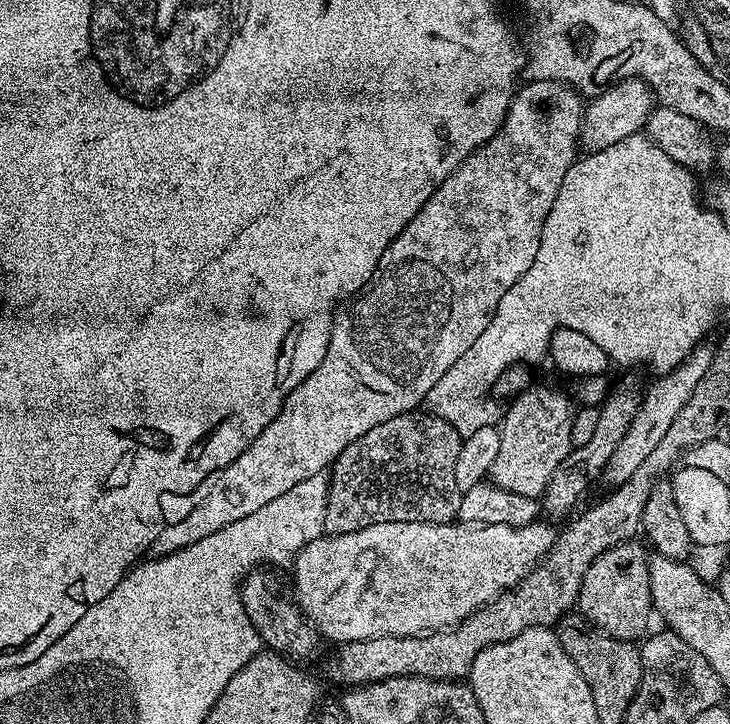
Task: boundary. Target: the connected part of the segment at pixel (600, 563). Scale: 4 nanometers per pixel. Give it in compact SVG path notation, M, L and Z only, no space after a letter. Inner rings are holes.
M614 548L606 550L606 554L599 556L593 565L590 566L590 570L586 570L586 574L582 578L582 586L580 587L578 612L593 628L600 629L607 636L636 642L649 631L648 619L653 619L654 616L652 595L650 594L650 574L648 573L650 556L649 553L646 554L644 552L624 551L628 550L617 550Z

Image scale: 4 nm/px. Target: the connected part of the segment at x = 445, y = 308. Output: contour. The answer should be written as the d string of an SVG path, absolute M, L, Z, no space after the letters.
M529 79L527 83L521 83L515 89L512 101L508 103L508 113L499 130L491 133L481 148L469 154L448 175L446 182L442 182L442 186L438 186L438 190L430 194L426 206L422 206L422 210L418 210L418 214L410 218L402 234L398 234L398 238L394 238L390 246L386 246L380 265L371 280L355 296L343 301L337 307L332 317L332 333L330 342L326 346L326 356L322 358L322 362L318 362L318 368L288 395L282 410L278 410L278 416L270 422L270 426L266 426L266 430L262 430L262 434L258 434L258 438L254 438L254 442L250 442L250 446L242 450L242 454L238 454L234 462L222 466L222 470L214 470L190 493L192 505L189 506L188 513L173 524L172 521L165 523L160 529L158 538L151 546L151 551L156 556L167 556L168 553L177 552L186 546L194 546L194 542L207 538L209 534L215 534L218 530L222 530L222 526L230 526L230 522L238 522L238 518L246 518L262 510L266 502L274 502L274 498L286 494L286 490L298 486L298 482L306 482L306 478L327 473L332 463L342 454L342 450L346 450L350 442L362 438L366 430L374 430L374 426L382 426L382 422L390 422L390 418L398 418L407 412L417 411L427 401L430 390L434 390L438 378L442 378L442 374L446 374L446 370L450 370L450 366L454 366L454 362L458 362L458 358L462 358L462 354L466 354L466 350L474 346L474 338L478 338L478 334L482 334L482 330L490 326L490 318L494 318L494 310L498 310L498 302L502 302L502 294L506 294L506 290L510 290L510 286L514 286L514 282L518 282L518 278L522 278L522 274L526 274L526 270L534 266L534 258L538 255L538 246L542 242L542 230L546 226L550 206L554 206L554 198L558 198L562 178L566 178L570 166L578 159L578 137L582 115L580 93L557 80Z

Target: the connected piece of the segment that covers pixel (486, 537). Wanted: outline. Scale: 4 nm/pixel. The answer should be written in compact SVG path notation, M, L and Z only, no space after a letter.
M378 522L337 536L323 535L294 557L295 603L325 641L349 644L383 636L422 636L455 629L470 614L519 584L551 551L558 535L548 524L427 524Z

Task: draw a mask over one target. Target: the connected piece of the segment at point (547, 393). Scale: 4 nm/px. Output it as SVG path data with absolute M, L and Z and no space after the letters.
M548 388L532 391L519 393L513 399L516 401L509 408L503 409L502 419L498 424L498 458L494 458L490 480L502 490L514 490L516 494L522 494L526 498L540 498L543 497L550 478L554 478L554 470L562 466L562 462L573 450L574 407L572 408L564 392L551 392Z

